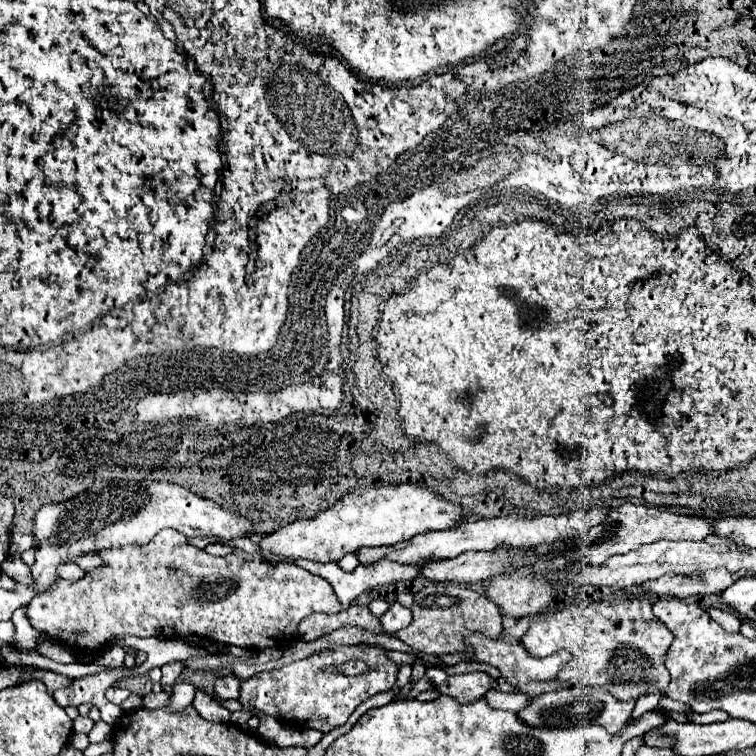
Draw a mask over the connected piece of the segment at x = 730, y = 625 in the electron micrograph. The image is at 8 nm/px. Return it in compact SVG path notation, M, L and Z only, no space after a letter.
M707 608L707 612L711 614L711 618L721 624L727 632L739 632L739 626L741 626L741 618L735 614L735 612L729 612L729 610L723 610L723 608Z

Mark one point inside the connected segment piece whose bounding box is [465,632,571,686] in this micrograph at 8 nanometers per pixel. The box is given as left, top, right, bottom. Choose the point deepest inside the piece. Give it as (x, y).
(516, 666)

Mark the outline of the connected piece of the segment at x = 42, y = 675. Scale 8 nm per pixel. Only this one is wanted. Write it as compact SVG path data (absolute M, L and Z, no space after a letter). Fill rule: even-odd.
M35 670L31 676L27 676L25 680L41 680L45 686L47 686L47 692L49 694L53 694L55 690L59 690L59 688L65 688L65 686L69 686L69 682L71 682L71 678L67 678L67 676L63 676L63 674L55 674L55 672L47 672L47 670Z

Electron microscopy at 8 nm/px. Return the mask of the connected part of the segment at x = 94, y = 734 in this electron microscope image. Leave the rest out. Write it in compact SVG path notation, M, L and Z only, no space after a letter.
M99 720L99 722L95 722L93 730L87 736L89 736L89 742L93 744L93 742L103 742L109 734L111 734L111 726L105 724L103 720Z

